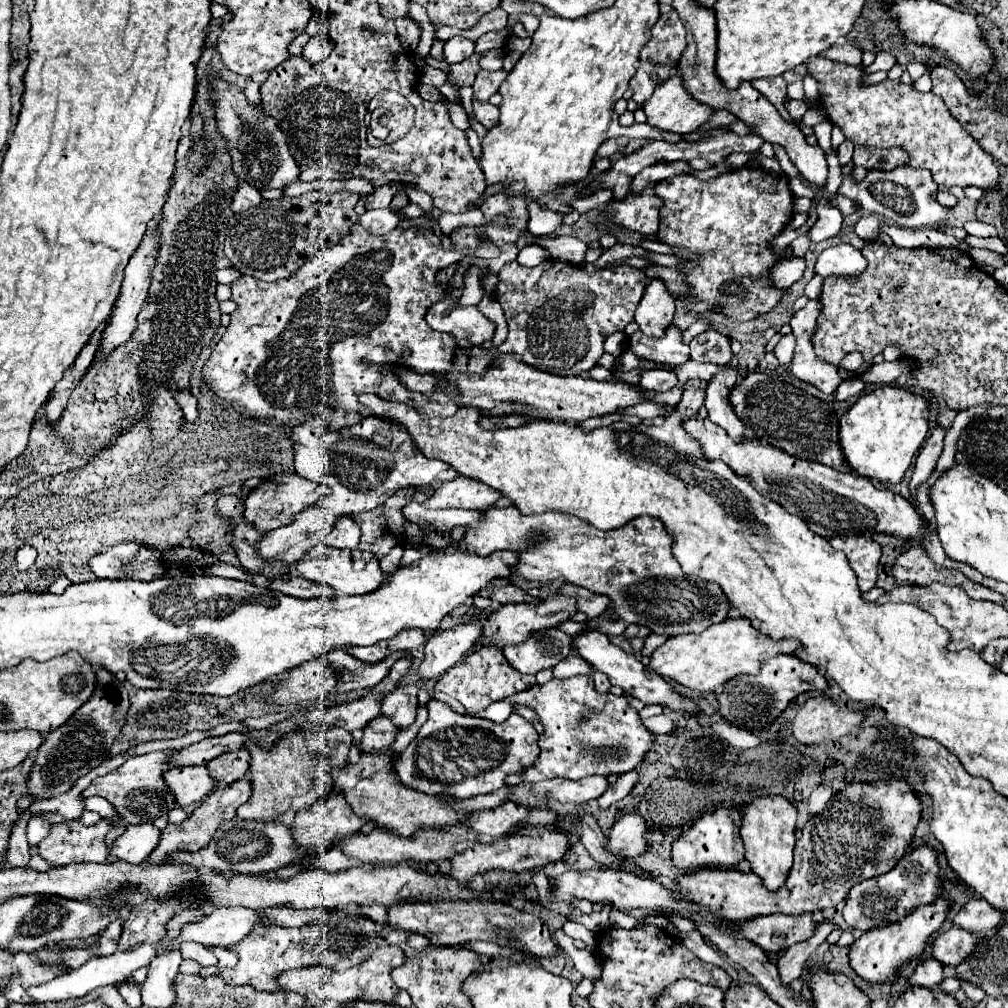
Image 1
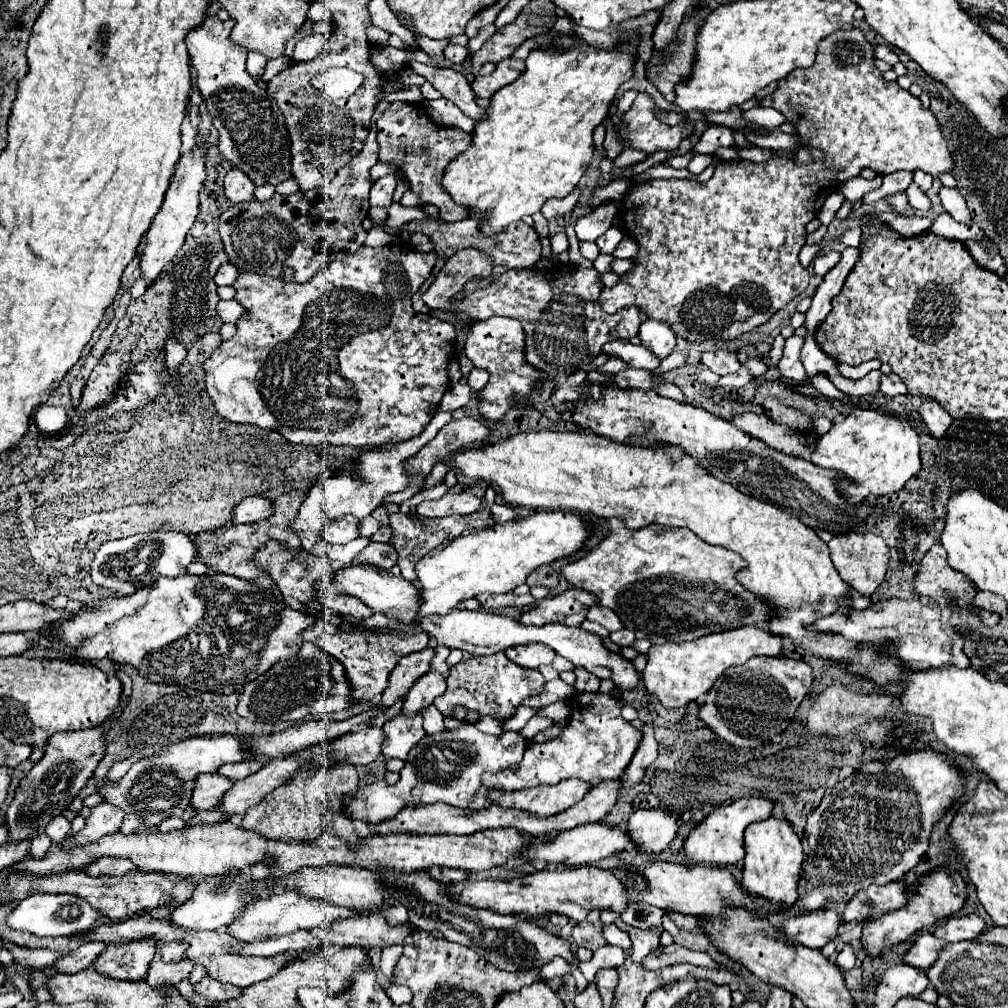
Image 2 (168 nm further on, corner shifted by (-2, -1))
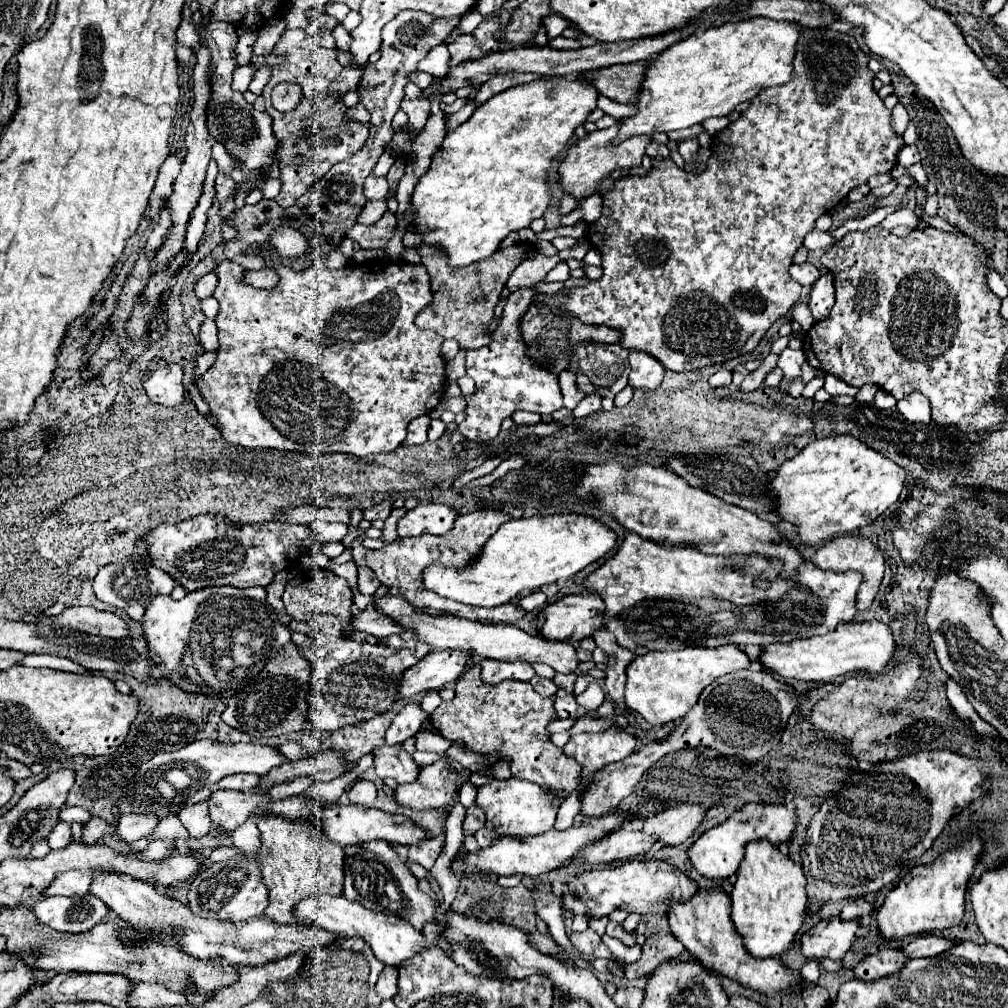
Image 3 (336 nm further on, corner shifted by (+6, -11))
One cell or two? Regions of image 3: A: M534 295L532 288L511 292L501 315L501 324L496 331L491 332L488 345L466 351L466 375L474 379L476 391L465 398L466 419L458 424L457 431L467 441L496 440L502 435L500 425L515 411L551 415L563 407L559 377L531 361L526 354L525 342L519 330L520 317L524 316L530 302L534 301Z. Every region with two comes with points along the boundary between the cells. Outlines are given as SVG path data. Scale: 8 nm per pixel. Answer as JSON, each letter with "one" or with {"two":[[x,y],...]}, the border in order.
{"A":"one"}

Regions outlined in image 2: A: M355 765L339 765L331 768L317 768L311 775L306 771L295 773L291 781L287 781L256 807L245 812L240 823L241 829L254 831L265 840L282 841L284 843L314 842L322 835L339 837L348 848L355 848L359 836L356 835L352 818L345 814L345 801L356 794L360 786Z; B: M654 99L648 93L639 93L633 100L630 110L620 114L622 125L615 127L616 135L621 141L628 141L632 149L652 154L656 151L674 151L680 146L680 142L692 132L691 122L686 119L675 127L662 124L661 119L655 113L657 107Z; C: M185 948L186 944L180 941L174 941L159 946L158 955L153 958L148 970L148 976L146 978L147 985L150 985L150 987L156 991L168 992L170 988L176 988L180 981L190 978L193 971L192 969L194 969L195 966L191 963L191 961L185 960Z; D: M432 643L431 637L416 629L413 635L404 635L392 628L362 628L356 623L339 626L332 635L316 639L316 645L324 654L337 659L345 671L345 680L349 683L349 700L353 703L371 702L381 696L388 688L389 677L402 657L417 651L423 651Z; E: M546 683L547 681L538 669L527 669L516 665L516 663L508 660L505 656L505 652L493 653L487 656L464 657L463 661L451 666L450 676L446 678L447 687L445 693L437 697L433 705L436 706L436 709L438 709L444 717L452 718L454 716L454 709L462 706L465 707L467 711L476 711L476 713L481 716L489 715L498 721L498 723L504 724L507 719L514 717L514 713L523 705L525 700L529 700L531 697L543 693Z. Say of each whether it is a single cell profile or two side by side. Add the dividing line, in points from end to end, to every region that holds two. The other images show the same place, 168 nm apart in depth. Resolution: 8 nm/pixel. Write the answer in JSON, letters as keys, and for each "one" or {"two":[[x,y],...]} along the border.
{"A":"one","B":"one","C":{"two":[[157,957],[166,962],[175,962],[183,958]]},"D":"one","E":"one"}

